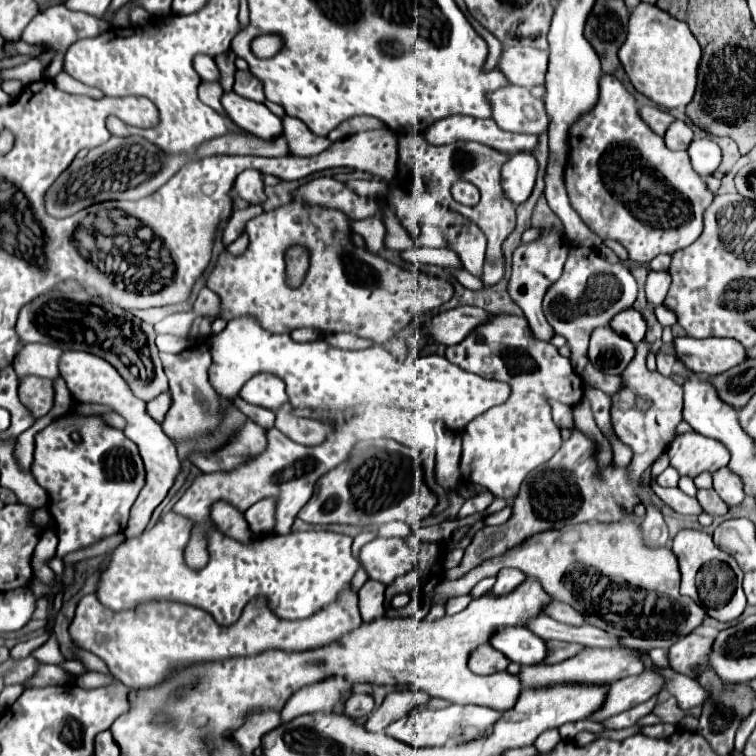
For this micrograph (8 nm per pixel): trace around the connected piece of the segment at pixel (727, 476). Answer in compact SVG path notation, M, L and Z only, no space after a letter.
M722 467L720 471L716 471L714 475L714 491L720 495L720 499L728 505L734 507L738 503L742 503L742 499L746 497L742 491L742 481L738 479L738 475L730 473L728 467Z

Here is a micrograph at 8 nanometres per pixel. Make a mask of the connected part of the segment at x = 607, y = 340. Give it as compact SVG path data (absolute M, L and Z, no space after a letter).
M598 327L590 335L590 361L592 365L608 375L620 375L636 353L634 343L614 333L610 327Z

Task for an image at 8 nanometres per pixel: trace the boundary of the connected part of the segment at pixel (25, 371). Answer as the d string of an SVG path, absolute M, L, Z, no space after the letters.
M30 343L22 349L22 353L16 355L12 365L14 365L20 379L26 375L56 379L60 355L62 355L62 349L58 349L58 347L42 345L42 343Z

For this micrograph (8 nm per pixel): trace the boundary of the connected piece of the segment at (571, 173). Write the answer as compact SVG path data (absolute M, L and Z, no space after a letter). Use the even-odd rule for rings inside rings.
M612 75L600 79L600 99L592 111L582 115L570 129L570 161L564 171L566 191L572 209L600 237L622 243L630 261L648 263L658 253L674 253L692 245L702 233L702 215L714 195L692 169L686 151L670 151L660 135L654 135L638 115L636 99ZM612 205L614 213L606 219L602 207Z

